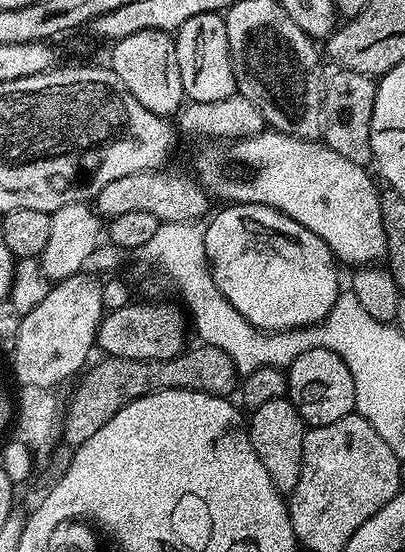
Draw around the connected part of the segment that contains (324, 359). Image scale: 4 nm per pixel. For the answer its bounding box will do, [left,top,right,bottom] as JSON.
[287,348,357,426]

